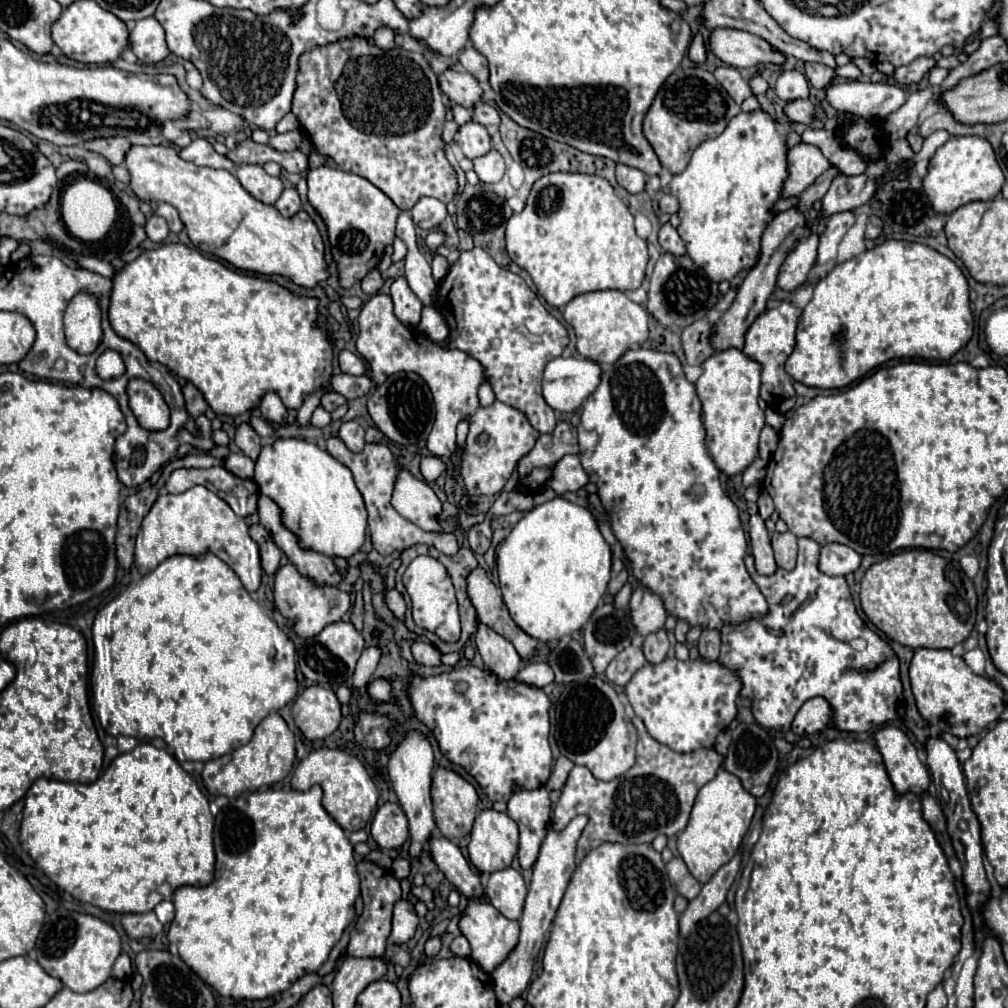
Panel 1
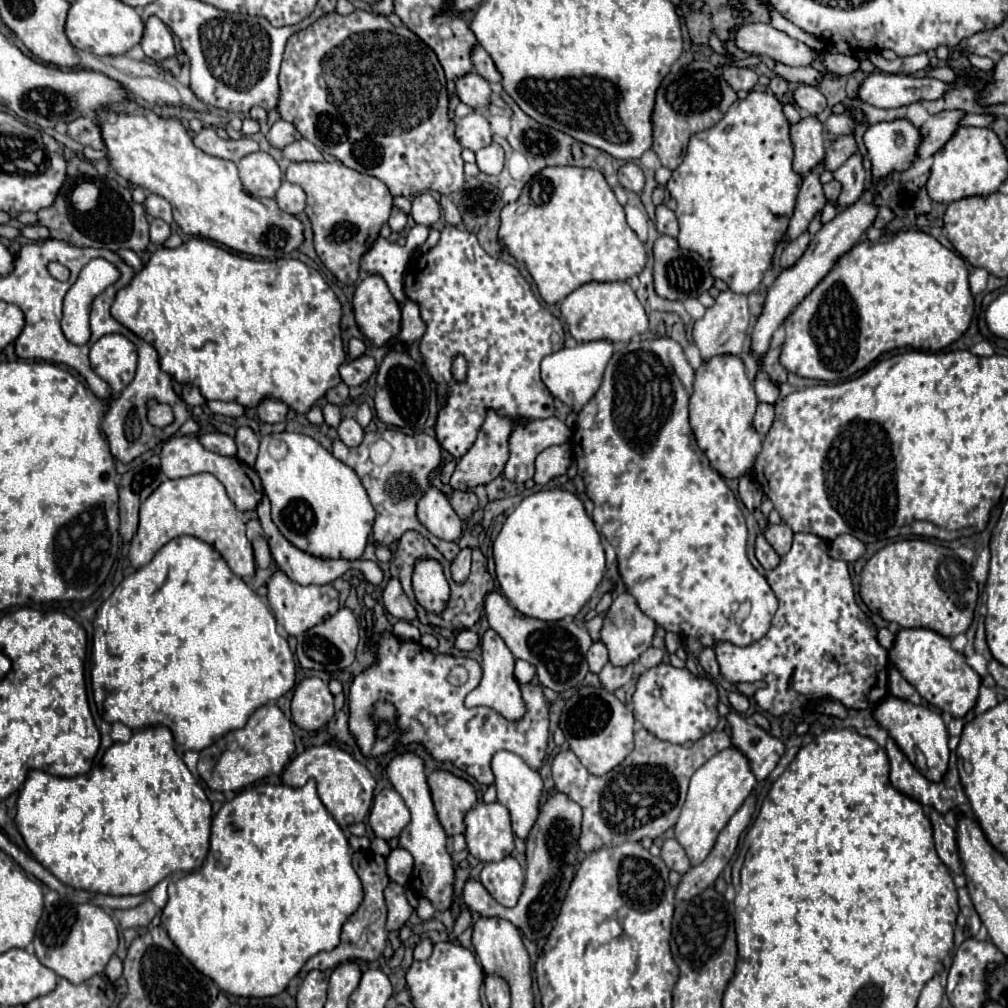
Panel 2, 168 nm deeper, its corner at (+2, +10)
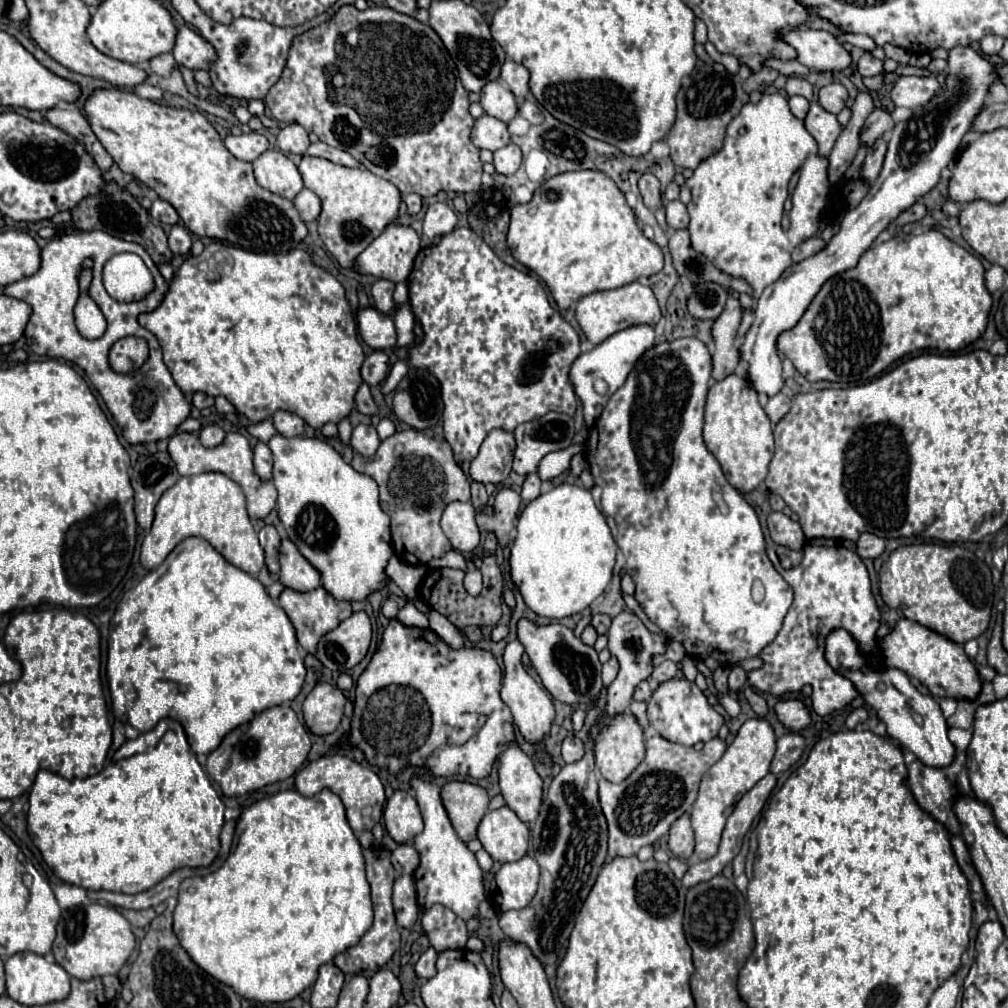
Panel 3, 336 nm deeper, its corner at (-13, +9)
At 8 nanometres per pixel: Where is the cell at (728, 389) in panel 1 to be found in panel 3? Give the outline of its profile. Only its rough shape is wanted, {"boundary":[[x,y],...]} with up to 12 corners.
{"boundary":[[745,377],[707,395],[703,437],[727,481],[767,477],[773,429]]}

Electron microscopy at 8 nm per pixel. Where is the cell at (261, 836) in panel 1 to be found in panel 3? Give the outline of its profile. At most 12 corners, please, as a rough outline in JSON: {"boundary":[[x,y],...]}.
{"boundary":[[341,799],[244,807],[181,947],[283,1003],[373,923]]}

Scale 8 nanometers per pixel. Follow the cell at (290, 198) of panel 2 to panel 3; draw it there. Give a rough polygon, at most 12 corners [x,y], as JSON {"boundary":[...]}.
{"boundary":[[309,189],[293,199],[305,223],[321,213],[321,201]]}

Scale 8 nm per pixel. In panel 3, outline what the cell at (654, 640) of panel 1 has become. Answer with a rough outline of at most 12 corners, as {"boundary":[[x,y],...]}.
{"boundary":[[663,661],[651,677],[657,683],[677,677],[677,665]]}

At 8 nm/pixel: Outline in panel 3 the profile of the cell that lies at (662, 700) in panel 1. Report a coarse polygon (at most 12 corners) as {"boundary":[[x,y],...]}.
{"boundary":[[687,679],[661,683],[649,723],[693,747],[717,737],[723,717]]}

